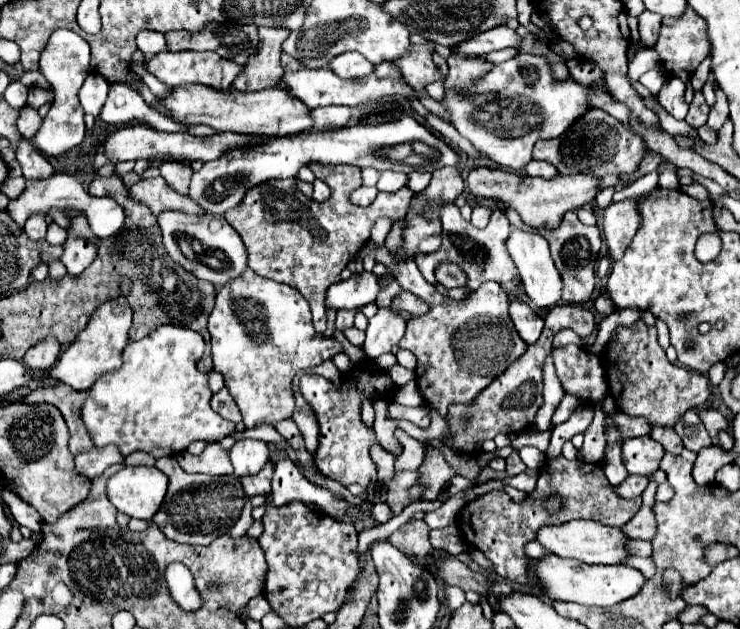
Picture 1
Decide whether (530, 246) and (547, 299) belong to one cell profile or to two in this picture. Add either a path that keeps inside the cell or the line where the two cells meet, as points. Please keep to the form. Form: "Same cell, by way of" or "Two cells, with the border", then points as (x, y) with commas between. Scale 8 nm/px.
Same cell, by way of (535, 272)

